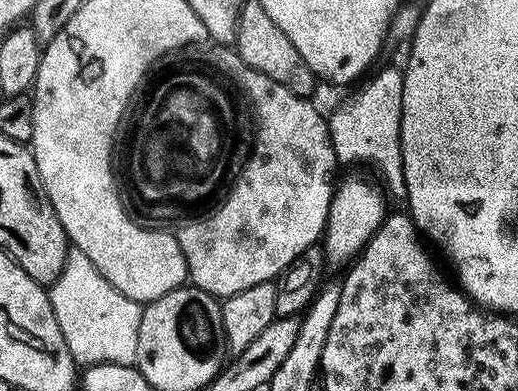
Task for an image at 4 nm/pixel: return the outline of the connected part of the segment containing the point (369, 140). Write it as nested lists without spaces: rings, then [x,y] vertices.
[[[401,67],[382,69],[351,100],[344,101],[328,116],[335,161],[339,165],[367,164],[375,172],[373,175],[380,181],[381,187],[389,195],[391,192],[398,198],[406,195],[402,157],[402,103],[404,102],[402,74]]]

